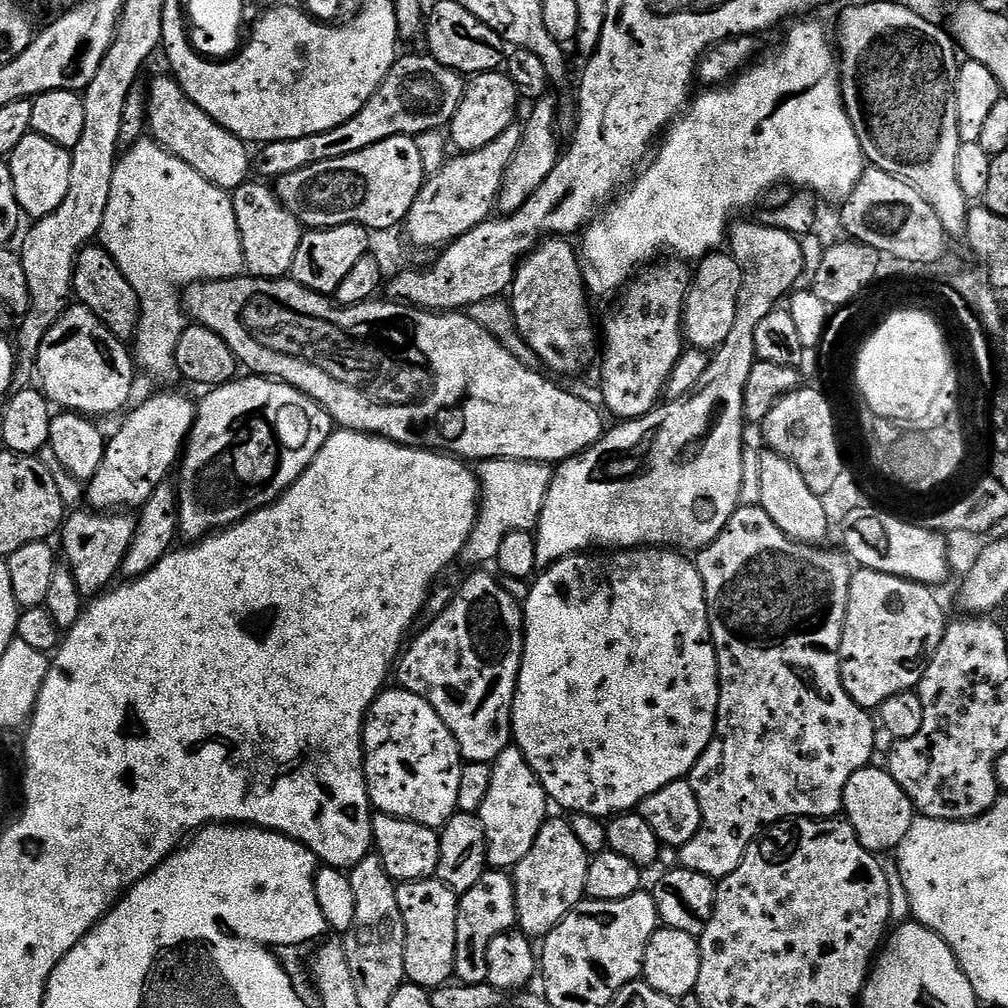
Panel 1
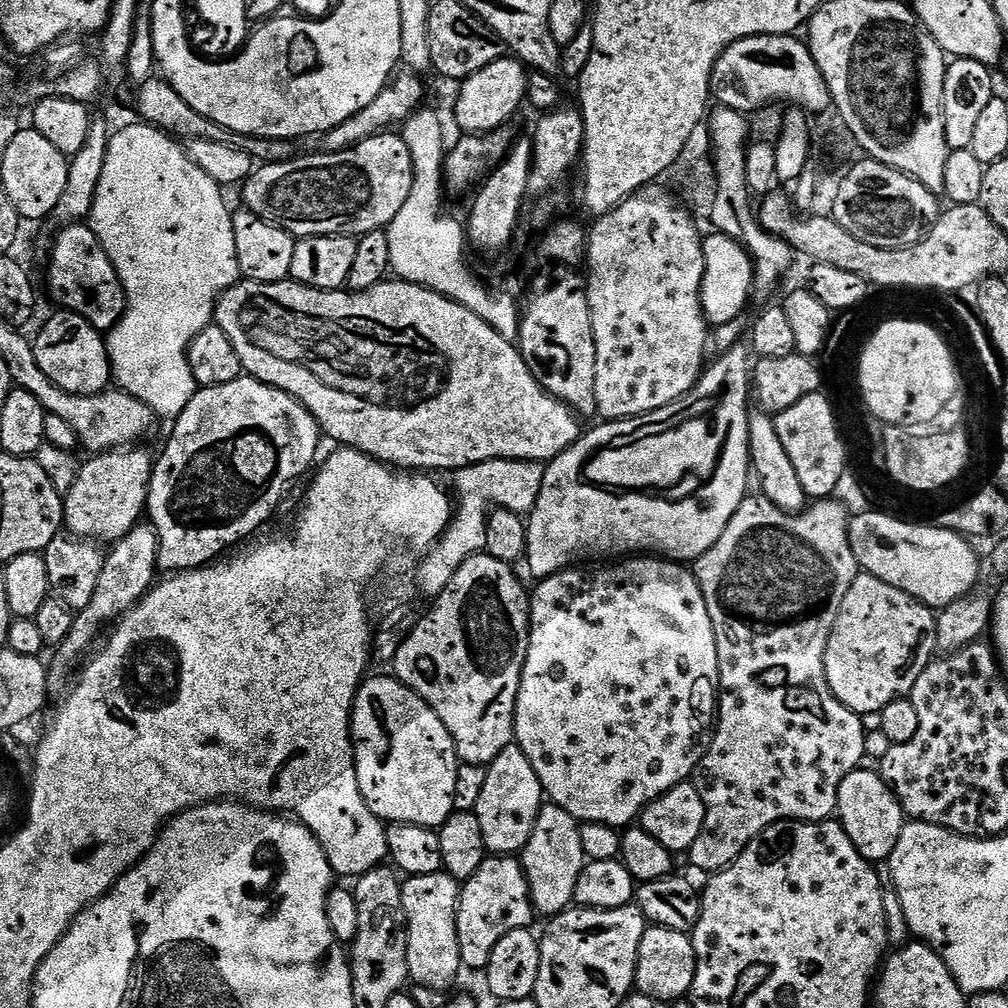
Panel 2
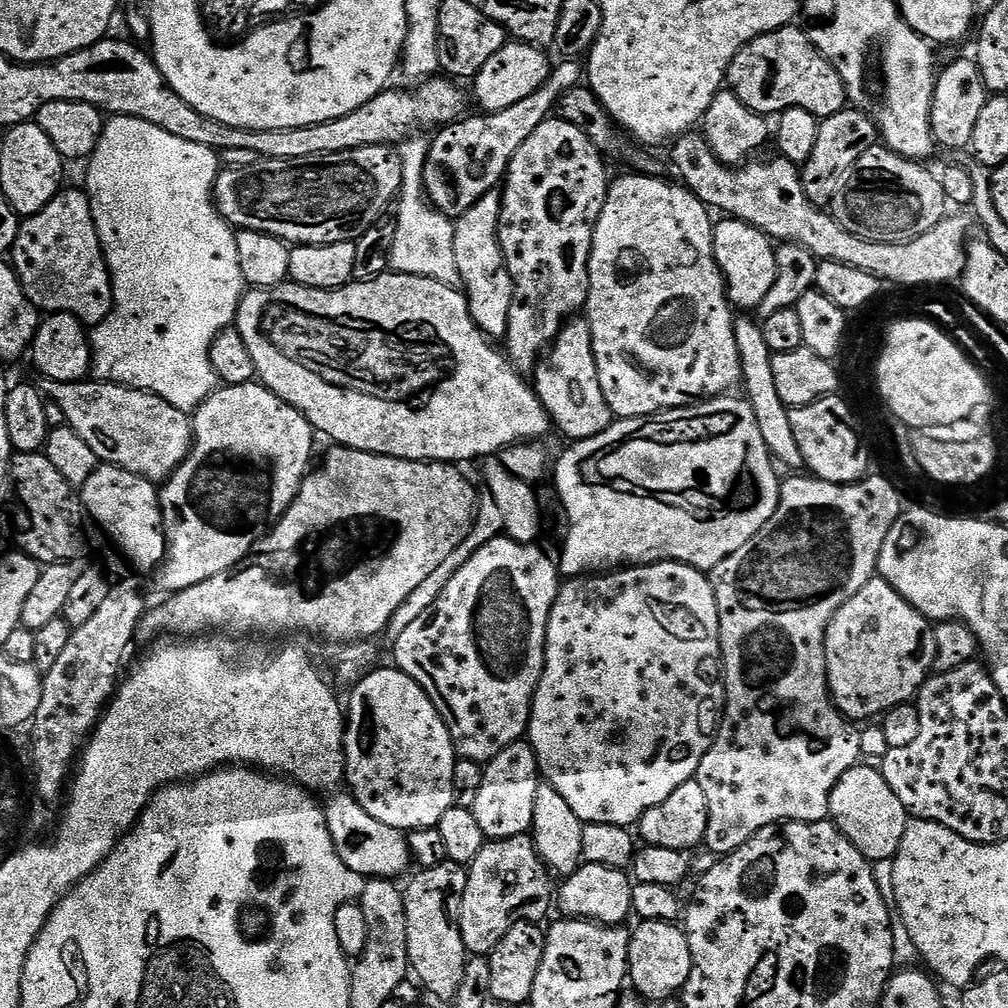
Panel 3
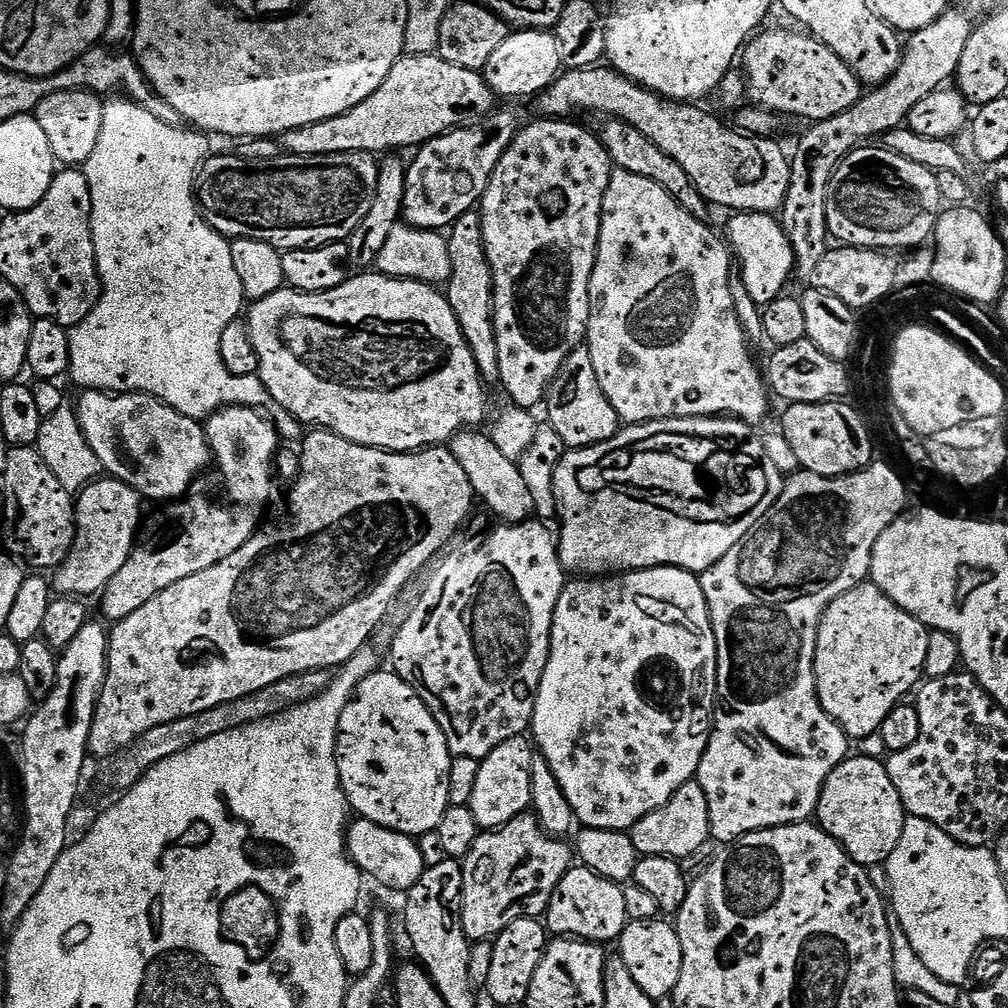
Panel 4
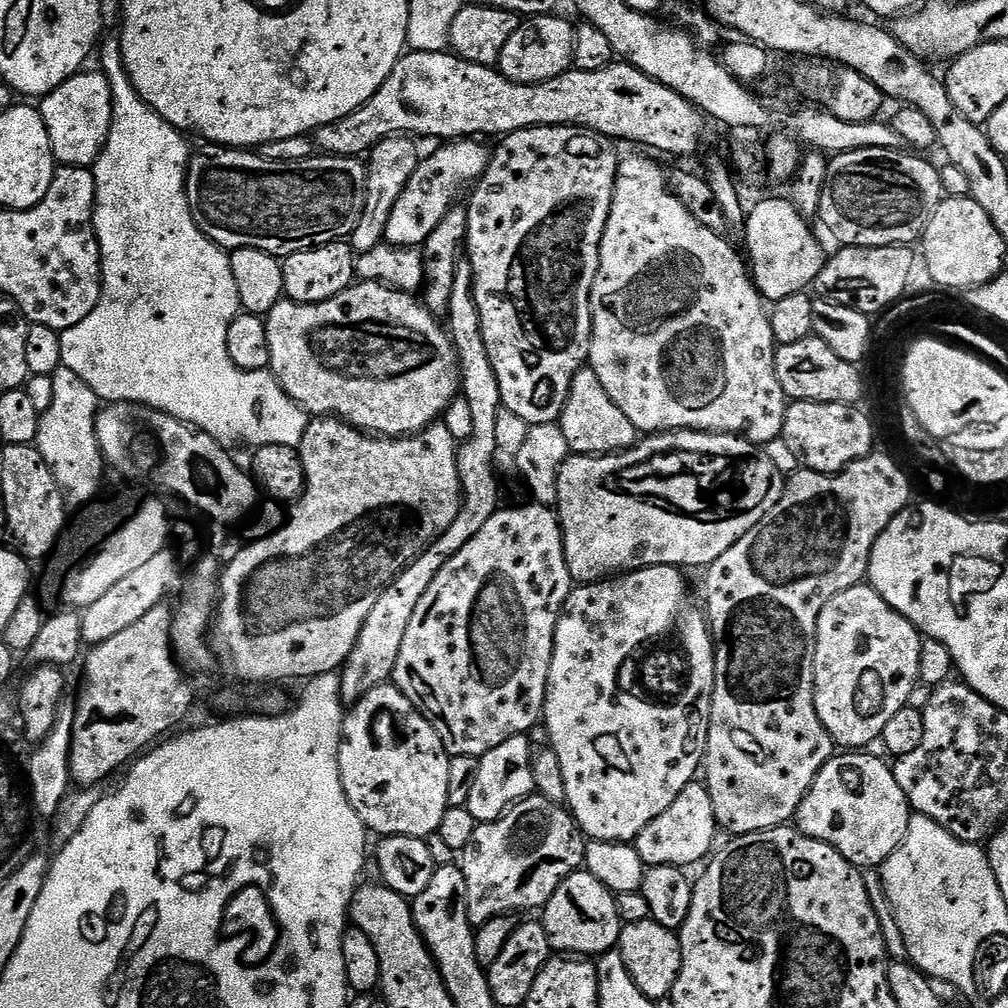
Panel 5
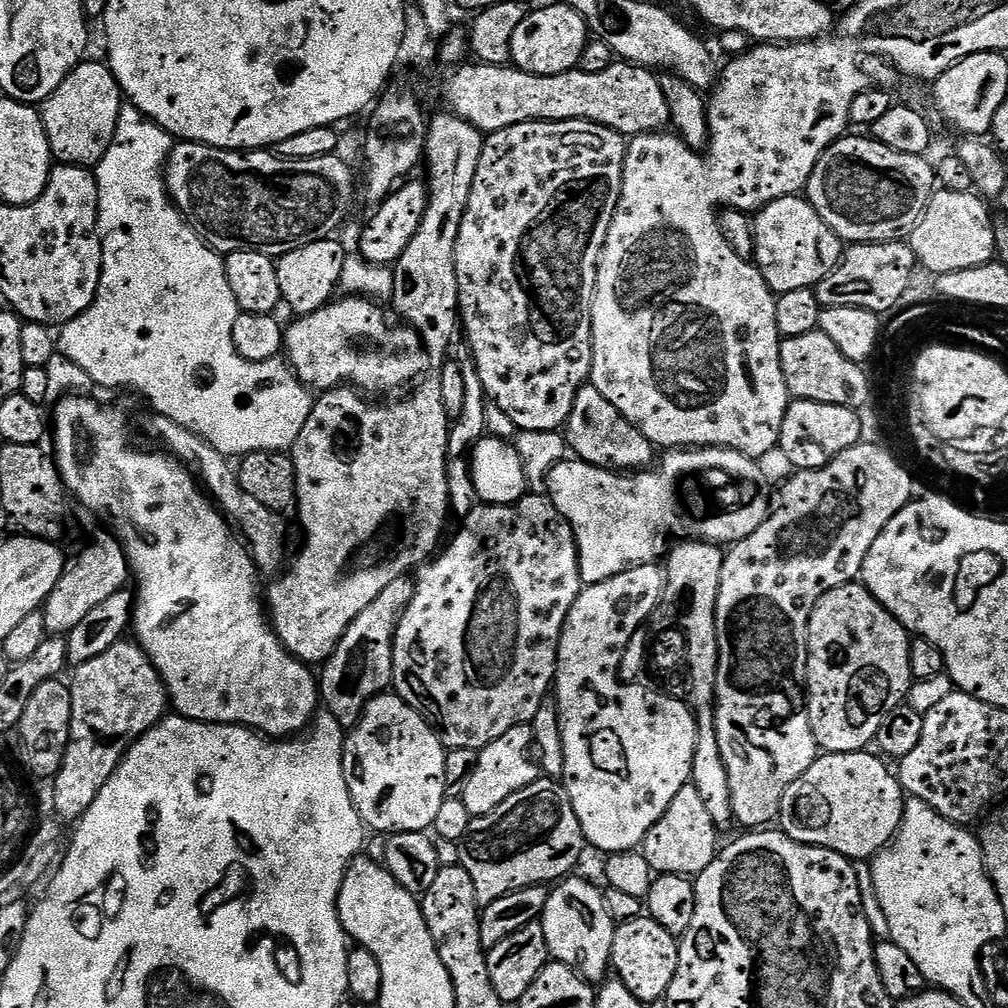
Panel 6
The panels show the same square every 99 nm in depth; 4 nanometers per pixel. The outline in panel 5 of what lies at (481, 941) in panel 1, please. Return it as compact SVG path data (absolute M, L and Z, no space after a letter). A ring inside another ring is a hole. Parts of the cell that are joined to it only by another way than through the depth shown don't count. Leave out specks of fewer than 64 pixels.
M533 794L513 804L497 820L488 824L477 823L470 842L466 842L464 851L459 853L458 863L466 878L466 906L468 917L474 926L490 922L490 918L521 914L531 908L543 909L548 900L558 890L558 886L572 872L584 868L584 850L586 837L576 824L564 804L550 802L550 798Z

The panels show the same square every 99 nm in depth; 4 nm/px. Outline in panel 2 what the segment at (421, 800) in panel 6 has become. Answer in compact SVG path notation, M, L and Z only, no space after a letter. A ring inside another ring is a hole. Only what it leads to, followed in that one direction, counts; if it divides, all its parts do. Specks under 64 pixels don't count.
M369 675L361 683L360 689L356 692L356 700L352 704L352 753L356 759L358 786L362 798L366 802L366 806L370 806L370 810L379 820L392 824L417 824L423 828L439 829L440 825L445 824L454 811L454 778L458 778L458 770L460 769L450 730L446 730L446 726L442 726L442 718L438 718L438 714L434 714L434 710L417 692L411 692L407 686L401 684L391 675L388 675L389 677L371 676Z

